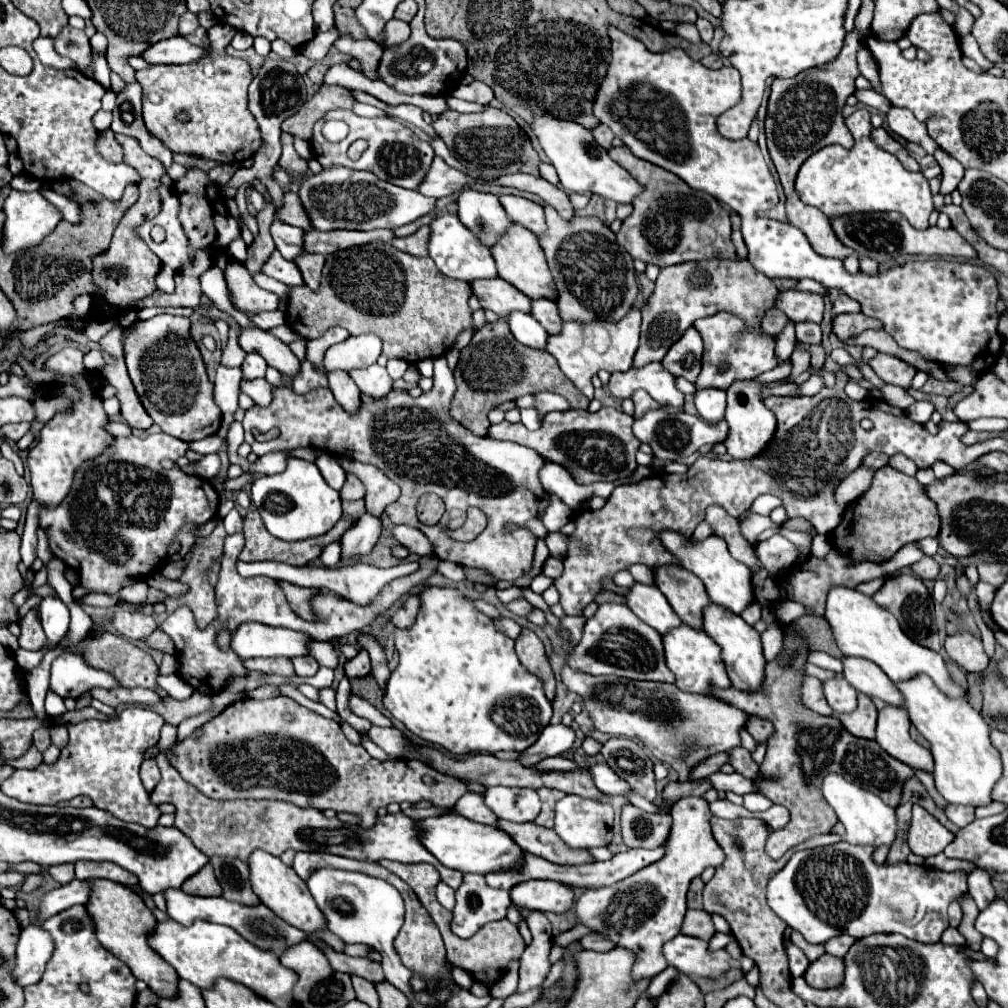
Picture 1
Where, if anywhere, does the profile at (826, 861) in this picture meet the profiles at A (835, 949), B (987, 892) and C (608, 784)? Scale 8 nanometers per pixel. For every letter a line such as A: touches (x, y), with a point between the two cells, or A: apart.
A: touches (842, 934)
B: touches (967, 884)
C: apart

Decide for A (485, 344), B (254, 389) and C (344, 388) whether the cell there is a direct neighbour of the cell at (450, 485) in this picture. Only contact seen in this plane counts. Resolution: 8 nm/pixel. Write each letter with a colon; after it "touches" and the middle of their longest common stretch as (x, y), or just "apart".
A: touches (454, 418)
B: touches (271, 399)
C: touches (341, 405)

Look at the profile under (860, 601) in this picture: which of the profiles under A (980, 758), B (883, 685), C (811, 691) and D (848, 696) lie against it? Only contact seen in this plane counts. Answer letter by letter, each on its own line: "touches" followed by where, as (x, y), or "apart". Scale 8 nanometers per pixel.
A: touches (935, 684)
B: touches (874, 665)
C: apart
D: apart

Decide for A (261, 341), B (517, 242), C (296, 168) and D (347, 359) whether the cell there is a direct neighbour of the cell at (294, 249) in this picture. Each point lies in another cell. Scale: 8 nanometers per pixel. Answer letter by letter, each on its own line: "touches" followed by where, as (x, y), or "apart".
A: apart
B: apart
C: apart
D: apart

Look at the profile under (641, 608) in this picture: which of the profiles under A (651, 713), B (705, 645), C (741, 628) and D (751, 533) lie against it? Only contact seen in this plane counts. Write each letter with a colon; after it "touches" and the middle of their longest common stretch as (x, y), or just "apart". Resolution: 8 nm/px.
A: apart
B: touches (671, 628)
C: apart
D: apart

